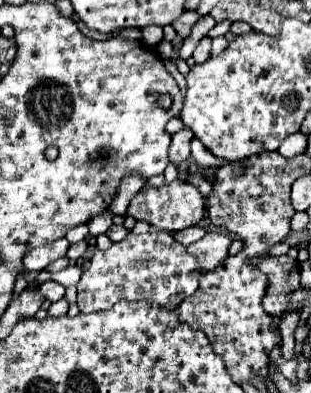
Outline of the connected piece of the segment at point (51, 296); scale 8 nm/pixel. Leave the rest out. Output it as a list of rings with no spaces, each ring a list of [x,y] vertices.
[[[44,281],[44,283],[36,285],[34,291],[38,291],[40,295],[46,295],[46,299],[48,299],[50,303],[60,301],[60,299],[64,297],[64,285],[60,285],[60,283],[56,283],[56,281]]]

